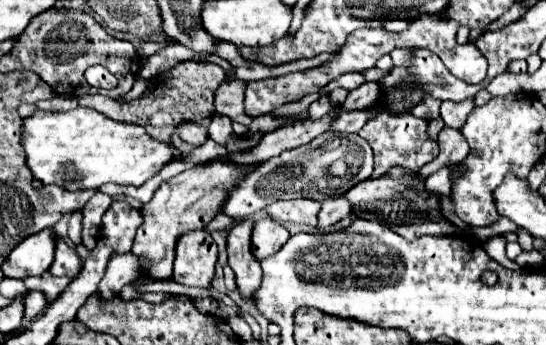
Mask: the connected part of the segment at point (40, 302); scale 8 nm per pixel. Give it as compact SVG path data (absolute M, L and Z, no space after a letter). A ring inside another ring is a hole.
M30 291L30 293L26 295L24 305L26 305L26 315L24 315L24 321L22 321L20 327L26 327L28 321L46 307L46 297L44 297L40 291Z

